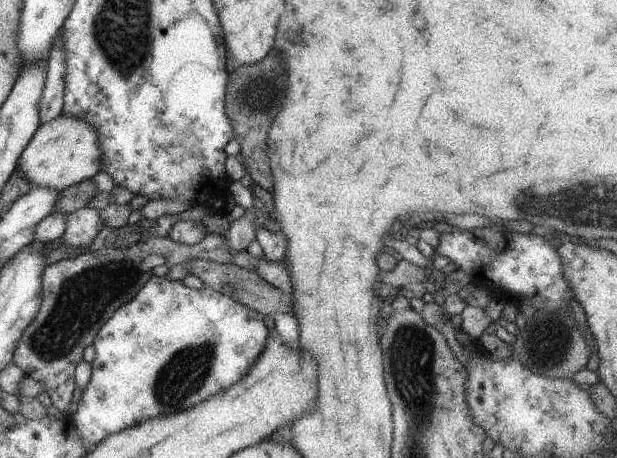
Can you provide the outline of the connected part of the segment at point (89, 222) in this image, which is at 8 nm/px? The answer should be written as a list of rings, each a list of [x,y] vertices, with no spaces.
[[[84,206],[67,214],[66,231],[59,238],[63,245],[71,246],[72,255],[78,254],[90,248],[94,237],[103,227],[100,209]]]

